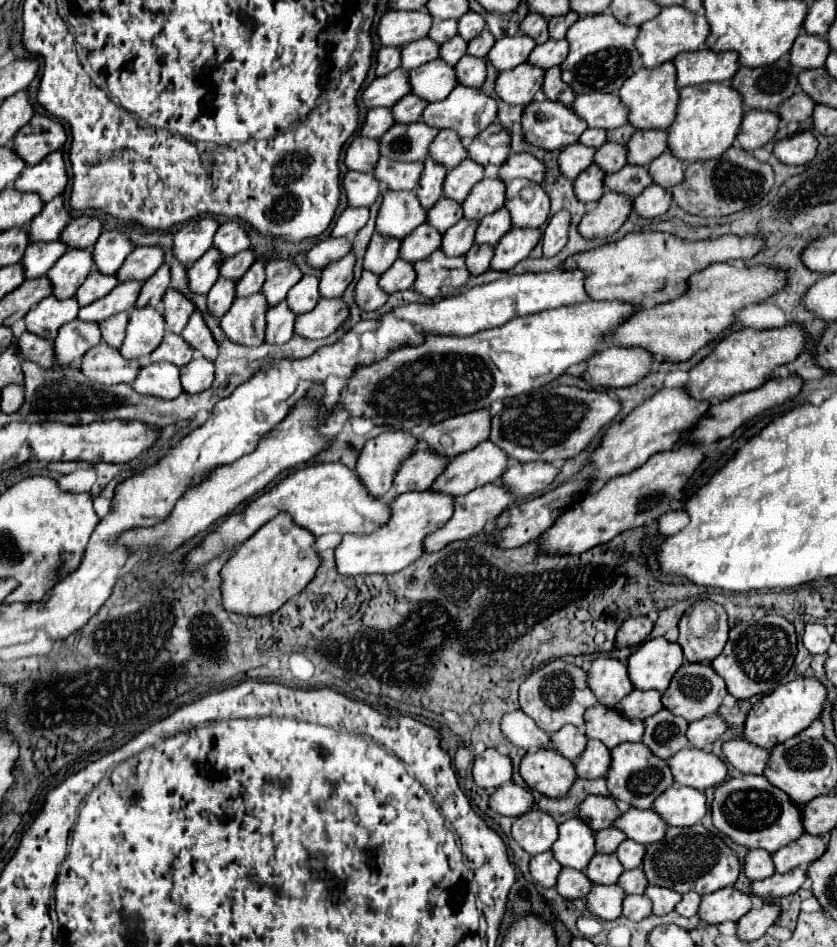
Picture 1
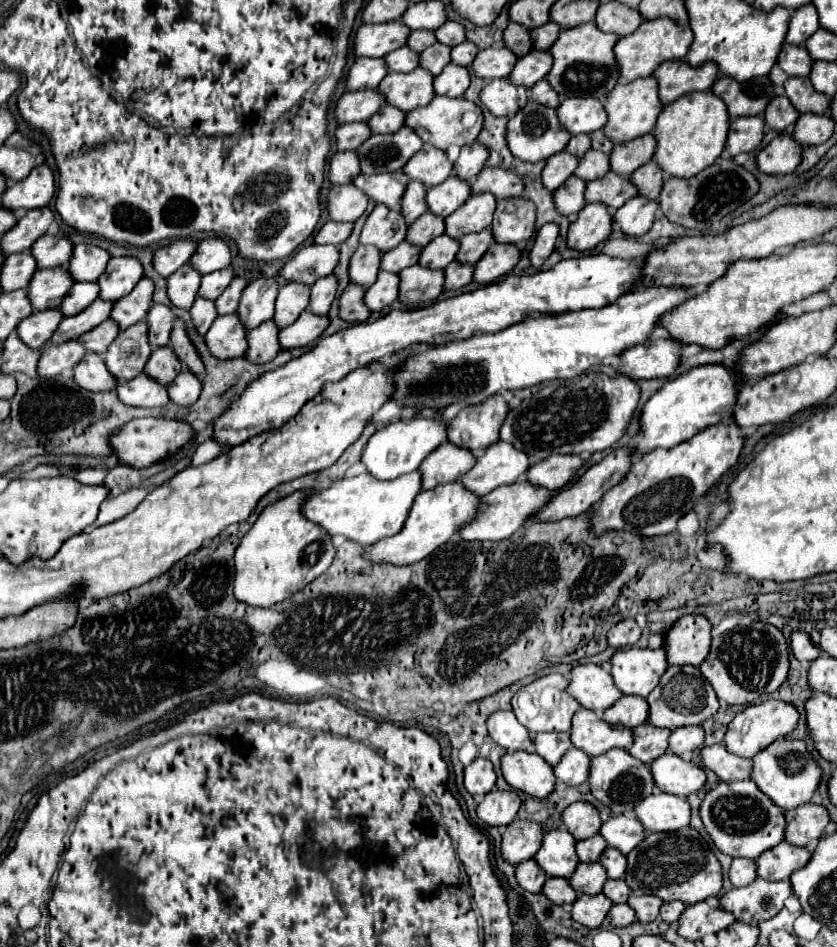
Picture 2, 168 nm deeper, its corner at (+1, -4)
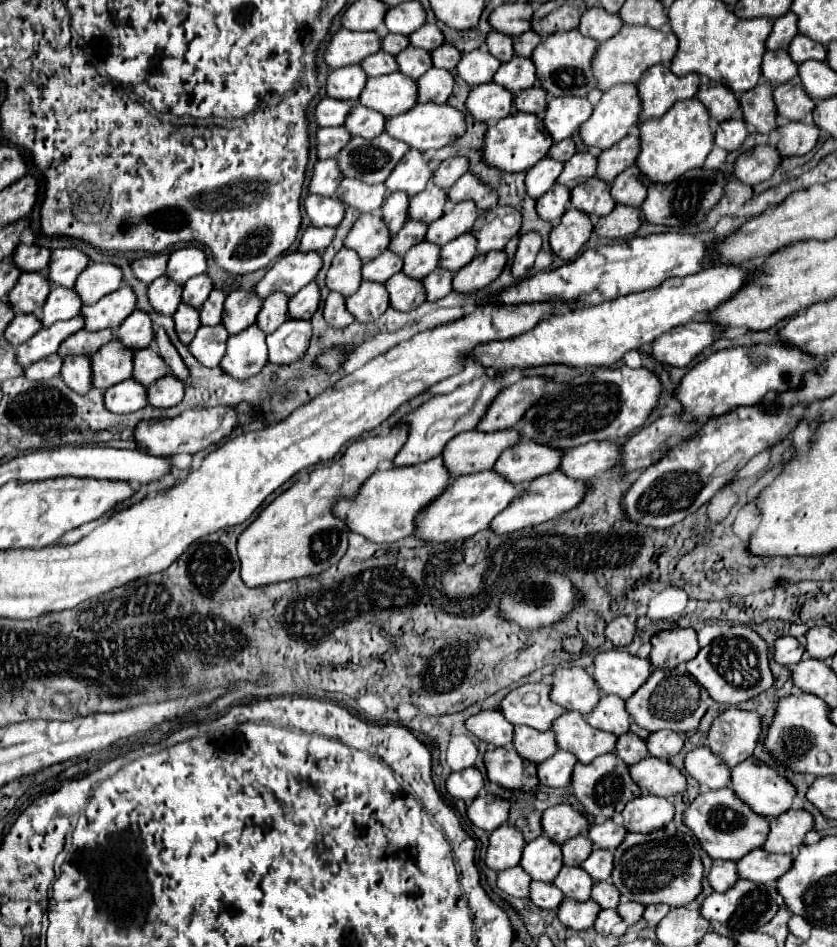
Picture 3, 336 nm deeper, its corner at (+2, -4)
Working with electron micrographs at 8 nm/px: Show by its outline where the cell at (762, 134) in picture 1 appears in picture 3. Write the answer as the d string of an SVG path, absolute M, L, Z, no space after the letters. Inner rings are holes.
M741 117L723 121L715 129L715 145L725 149L725 151L739 149L745 139L747 139L747 127L745 127L745 121Z

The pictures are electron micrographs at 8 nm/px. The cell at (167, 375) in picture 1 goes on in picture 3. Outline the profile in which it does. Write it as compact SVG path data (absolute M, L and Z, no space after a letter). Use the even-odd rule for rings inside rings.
M127 379L115 387L109 387L103 395L103 403L111 413L135 413L147 405L147 389L135 379Z

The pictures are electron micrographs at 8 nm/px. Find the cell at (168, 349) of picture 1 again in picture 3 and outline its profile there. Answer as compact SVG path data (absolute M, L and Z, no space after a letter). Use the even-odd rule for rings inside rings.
M139 349L133 353L133 379L145 387L155 383L159 377L167 375L169 367L153 349Z

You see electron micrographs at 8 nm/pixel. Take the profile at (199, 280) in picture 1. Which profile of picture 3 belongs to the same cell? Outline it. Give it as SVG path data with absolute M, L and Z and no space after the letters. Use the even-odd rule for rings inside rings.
M159 277L155 279L149 287L147 287L147 297L151 307L155 309L155 313L159 315L173 315L177 305L181 303L181 285L173 283L167 277Z

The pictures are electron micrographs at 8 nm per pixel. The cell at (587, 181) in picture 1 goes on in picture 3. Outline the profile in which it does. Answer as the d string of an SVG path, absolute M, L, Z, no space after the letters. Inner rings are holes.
M555 183L555 187L551 187L551 191L547 191L543 197L539 197L539 201L535 205L539 219L555 223L563 215L565 207L569 203L569 197L571 197L571 191L563 185Z

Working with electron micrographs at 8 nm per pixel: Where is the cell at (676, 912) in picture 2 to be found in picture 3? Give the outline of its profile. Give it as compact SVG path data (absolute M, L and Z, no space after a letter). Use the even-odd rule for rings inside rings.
M647 905L645 911L643 911L643 919L649 925L657 925L667 913L669 913L669 907L667 905Z

